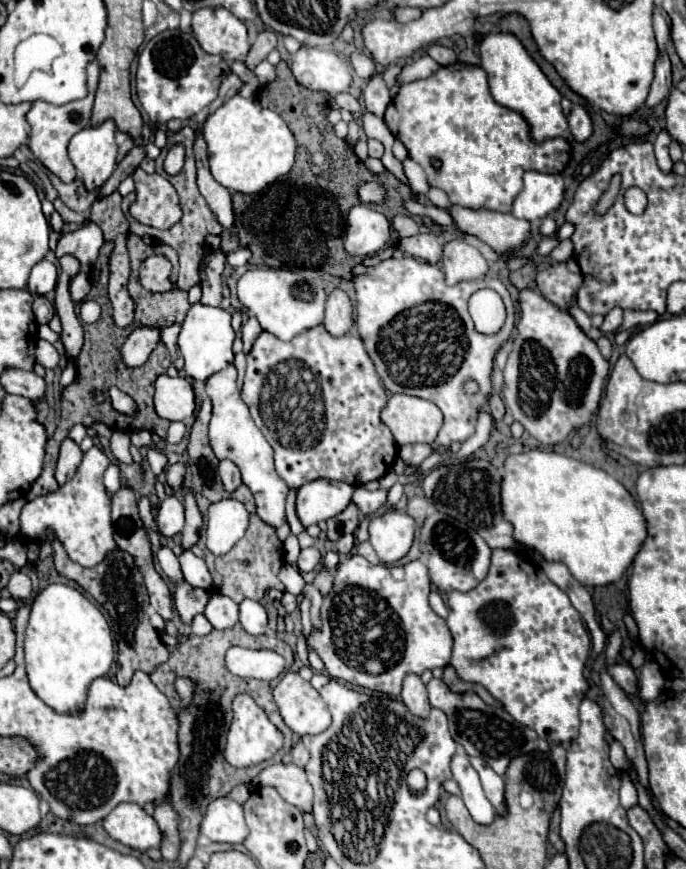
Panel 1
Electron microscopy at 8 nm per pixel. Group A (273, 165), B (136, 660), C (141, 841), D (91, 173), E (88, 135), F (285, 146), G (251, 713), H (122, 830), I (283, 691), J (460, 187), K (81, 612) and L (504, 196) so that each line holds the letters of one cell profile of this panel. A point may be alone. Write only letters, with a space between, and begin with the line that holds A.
A F
B
C H
D E
G
I
J L
K

